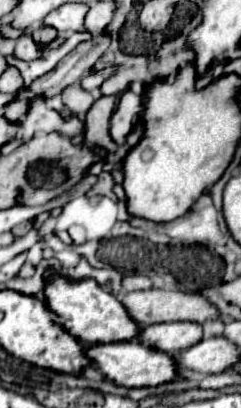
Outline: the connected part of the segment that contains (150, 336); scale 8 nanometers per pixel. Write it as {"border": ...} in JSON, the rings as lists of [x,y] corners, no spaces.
{"border":[[[160,323],[148,325],[140,333],[140,341],[160,351],[180,351],[180,347],[192,347],[204,339],[200,323]]]}

